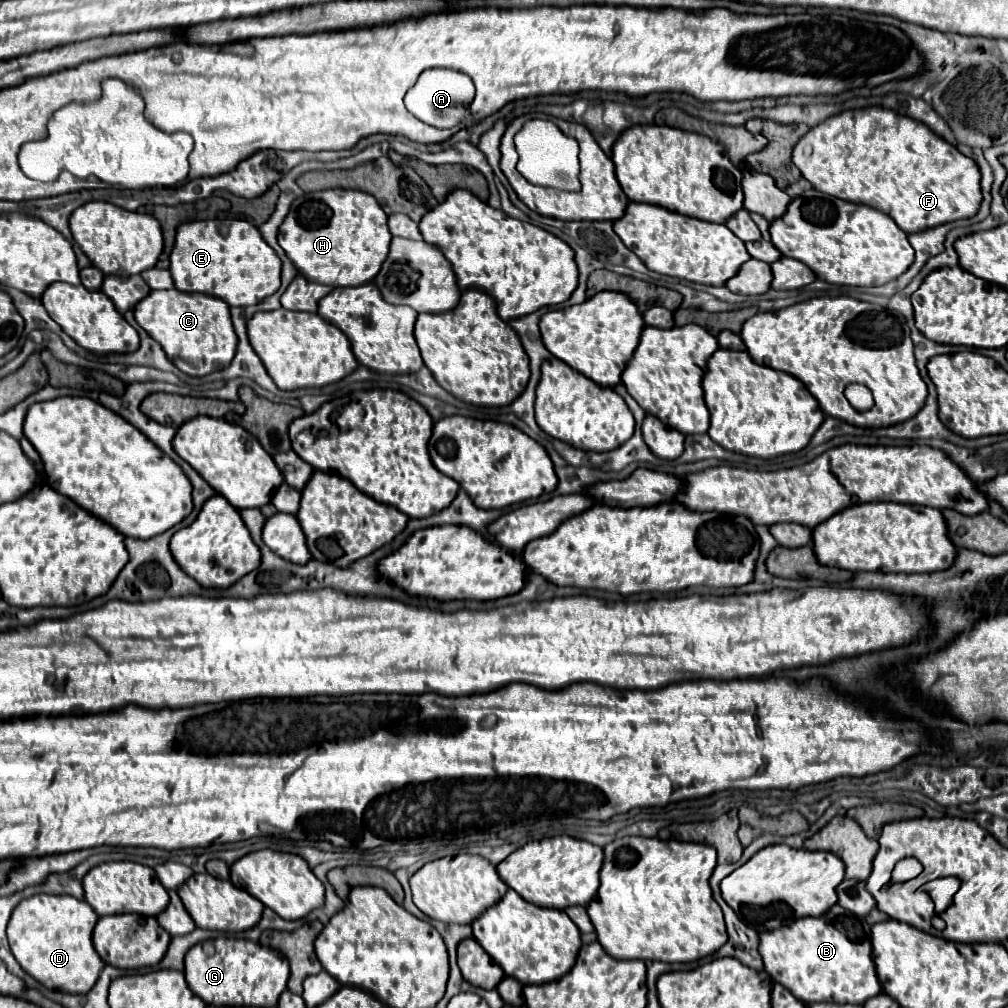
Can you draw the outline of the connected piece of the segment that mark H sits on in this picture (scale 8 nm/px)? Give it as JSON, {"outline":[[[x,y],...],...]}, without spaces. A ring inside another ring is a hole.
{"outline":[[[352,189],[312,191],[290,205],[278,229],[278,243],[308,281],[330,287],[358,287],[378,275],[388,255],[392,235],[386,221],[386,213],[370,193]]]}

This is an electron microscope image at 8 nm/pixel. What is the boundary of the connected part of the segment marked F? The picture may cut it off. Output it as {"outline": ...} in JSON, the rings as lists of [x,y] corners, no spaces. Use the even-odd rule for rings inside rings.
{"outline":[[[882,107],[848,109],[812,127],[794,147],[794,165],[826,195],[888,213],[904,233],[974,217],[980,209],[978,165],[920,121]]]}

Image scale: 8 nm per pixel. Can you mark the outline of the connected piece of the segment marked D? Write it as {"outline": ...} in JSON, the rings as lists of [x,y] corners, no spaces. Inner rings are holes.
{"outline":[[[34,895],[20,901],[8,923],[10,949],[20,967],[48,989],[86,993],[98,981],[104,961],[92,945],[92,929],[98,921],[94,909],[70,895]]]}

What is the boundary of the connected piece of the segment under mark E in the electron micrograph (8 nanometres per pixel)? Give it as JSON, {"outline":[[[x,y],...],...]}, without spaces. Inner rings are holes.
{"outline":[[[244,219],[186,221],[176,233],[170,255],[174,287],[188,293],[206,293],[226,301],[230,307],[260,303],[280,287],[280,257],[260,237],[260,231]]]}

